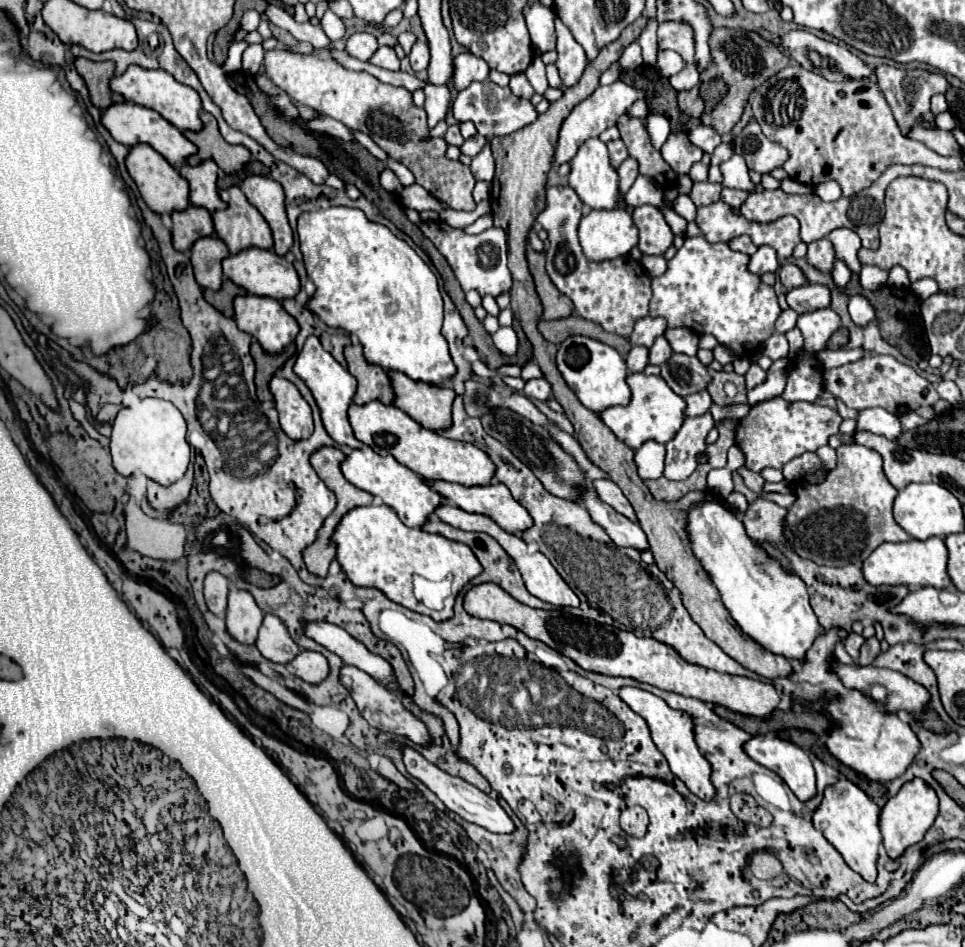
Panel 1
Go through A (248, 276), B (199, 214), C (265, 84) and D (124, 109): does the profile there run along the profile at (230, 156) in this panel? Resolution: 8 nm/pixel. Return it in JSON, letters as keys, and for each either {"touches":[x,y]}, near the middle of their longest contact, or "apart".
{"A":"apart","B":"apart","C":"apart","D":{"touches":[192,143]}}

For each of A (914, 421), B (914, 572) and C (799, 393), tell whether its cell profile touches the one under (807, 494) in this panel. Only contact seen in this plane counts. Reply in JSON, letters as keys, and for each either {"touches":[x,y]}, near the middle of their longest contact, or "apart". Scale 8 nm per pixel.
{"A":"apart","B":{"touches":[882,544]},"C":"apart"}

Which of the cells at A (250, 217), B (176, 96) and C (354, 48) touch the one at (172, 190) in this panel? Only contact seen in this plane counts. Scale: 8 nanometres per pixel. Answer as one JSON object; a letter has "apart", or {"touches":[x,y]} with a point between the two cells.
{"A":"apart","B":"apart","C":"apart"}

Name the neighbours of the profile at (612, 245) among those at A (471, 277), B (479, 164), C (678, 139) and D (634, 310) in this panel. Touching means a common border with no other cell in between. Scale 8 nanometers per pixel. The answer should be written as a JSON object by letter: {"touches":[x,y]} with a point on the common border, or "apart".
{"A":"apart","B":"apart","C":"apart","D":{"touches":[583,251]}}

